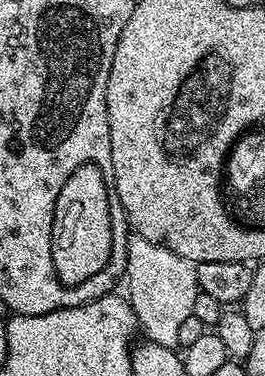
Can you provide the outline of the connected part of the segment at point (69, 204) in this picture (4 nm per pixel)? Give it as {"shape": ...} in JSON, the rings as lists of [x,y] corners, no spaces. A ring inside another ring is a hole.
{"shape":[[[85,167],[77,171],[71,181],[67,183],[63,197],[59,197],[57,205],[57,219],[55,219],[55,241],[59,245],[53,245],[53,277],[59,285],[59,289],[67,293],[77,293],[85,285],[87,271],[97,271],[109,249],[115,247],[115,239],[129,241],[131,233],[117,235],[115,227],[111,227],[113,219],[113,194],[115,194],[115,179],[103,179],[103,167]]]}

